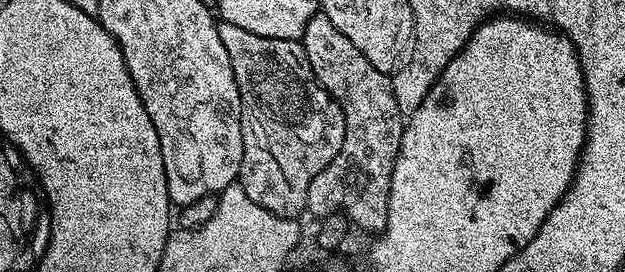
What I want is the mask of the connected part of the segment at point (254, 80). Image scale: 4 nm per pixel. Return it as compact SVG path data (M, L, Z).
M233 22L220 23L219 33L221 43L233 62L233 74L241 98L243 157L237 183L249 198L253 198L253 202L257 202L257 206L278 216L302 217L307 207L309 182L313 182L313 178L317 178L317 174L337 158L341 142L345 142L343 107L315 80L300 41L261 38L261 34L249 34L249 30L233 26Z

